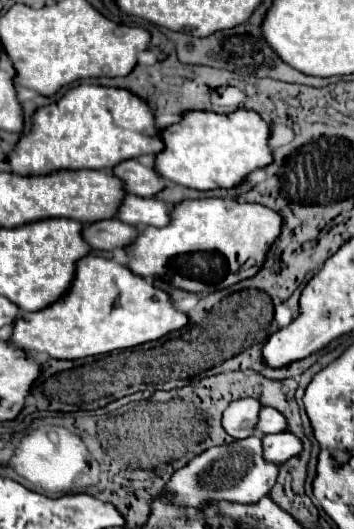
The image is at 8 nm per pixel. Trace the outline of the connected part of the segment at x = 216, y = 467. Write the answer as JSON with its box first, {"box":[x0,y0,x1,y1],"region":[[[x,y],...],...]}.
{"box":[167,436,279,508],"region":[[[259,436],[233,440],[217,448],[209,448],[187,466],[177,470],[167,484],[167,490],[177,494],[177,502],[185,506],[201,508],[207,500],[229,500],[239,504],[251,504],[261,500],[273,488],[279,476],[279,466],[263,458],[263,442]]]}

